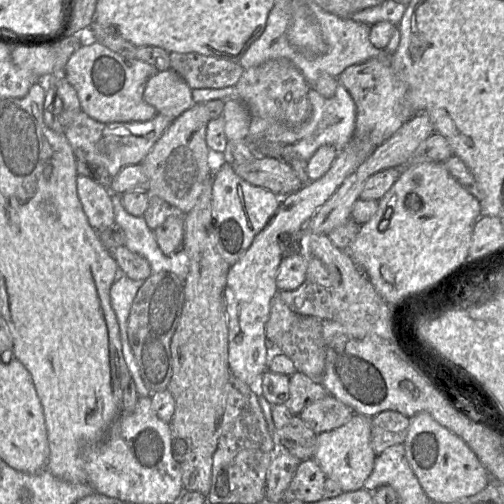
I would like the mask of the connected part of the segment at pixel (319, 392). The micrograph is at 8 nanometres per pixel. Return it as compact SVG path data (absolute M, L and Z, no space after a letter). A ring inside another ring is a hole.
M296 371L290 376L289 391L290 397L285 405L290 409L293 415L299 415L306 406L329 395L320 381L313 381L300 371Z

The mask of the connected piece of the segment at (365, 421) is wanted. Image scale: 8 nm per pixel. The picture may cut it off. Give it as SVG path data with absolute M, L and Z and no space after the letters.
M354 413L344 425L317 435L314 459L327 478L337 482L343 492L362 489L374 468L376 454L371 446L371 420L373 417Z

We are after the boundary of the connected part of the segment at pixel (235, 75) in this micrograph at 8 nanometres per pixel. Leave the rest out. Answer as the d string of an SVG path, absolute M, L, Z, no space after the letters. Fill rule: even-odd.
M172 52L170 63L192 90L235 86L245 71L239 63L195 52Z

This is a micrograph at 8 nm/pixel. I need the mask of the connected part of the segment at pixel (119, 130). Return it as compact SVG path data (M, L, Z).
M80 111L63 134L77 160L102 165L109 175L114 177L125 166L142 163L172 121L171 118L157 113L147 121L103 123Z

